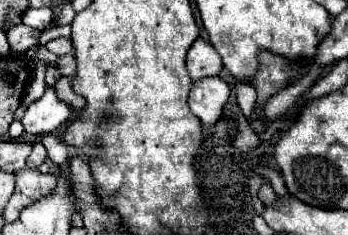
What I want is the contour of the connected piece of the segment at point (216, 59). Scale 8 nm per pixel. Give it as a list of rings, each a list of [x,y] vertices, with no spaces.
[[[198,37],[188,51],[186,67],[188,67],[192,81],[200,81],[204,77],[218,75],[220,69],[222,69],[222,59],[208,41]]]

